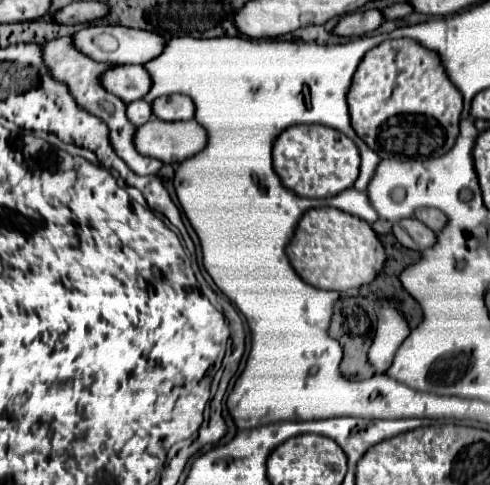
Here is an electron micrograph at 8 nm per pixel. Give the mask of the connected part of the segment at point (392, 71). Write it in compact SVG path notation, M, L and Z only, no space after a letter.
M409 38L385 40L363 56L347 102L353 130L379 158L437 158L449 152L459 136L461 92L447 78L439 56Z

